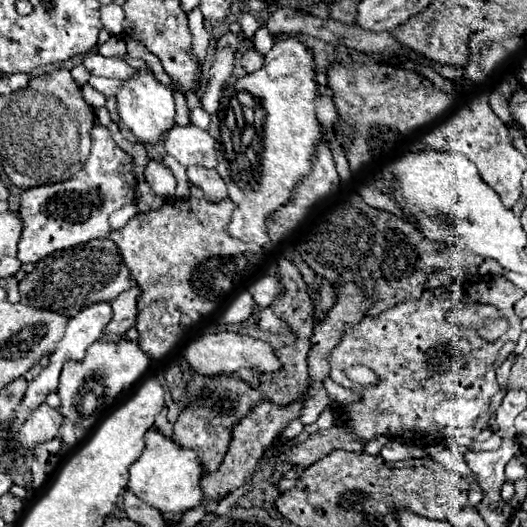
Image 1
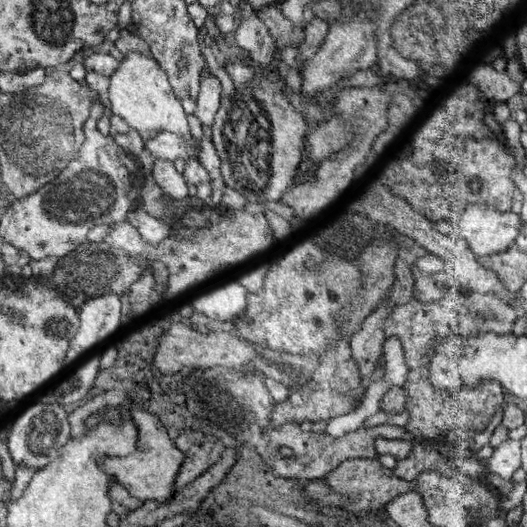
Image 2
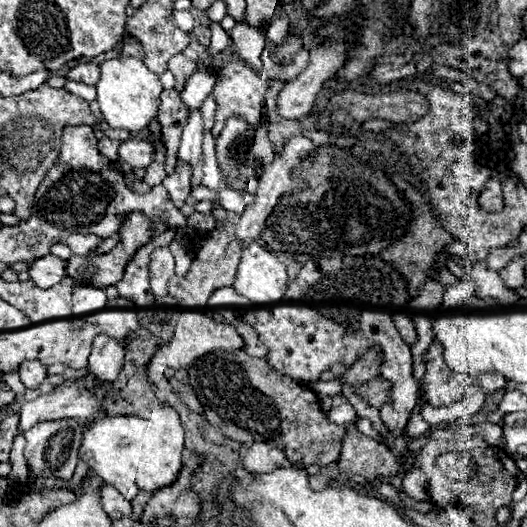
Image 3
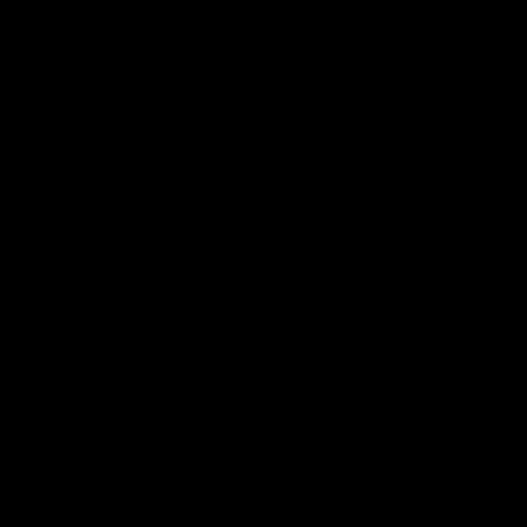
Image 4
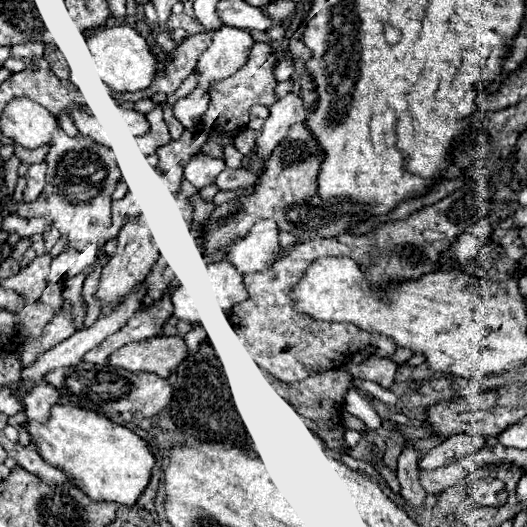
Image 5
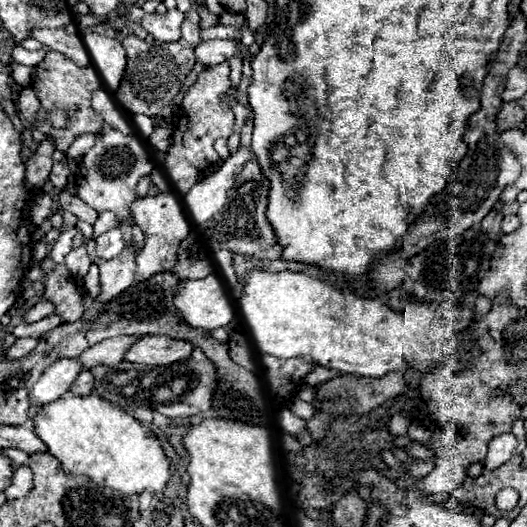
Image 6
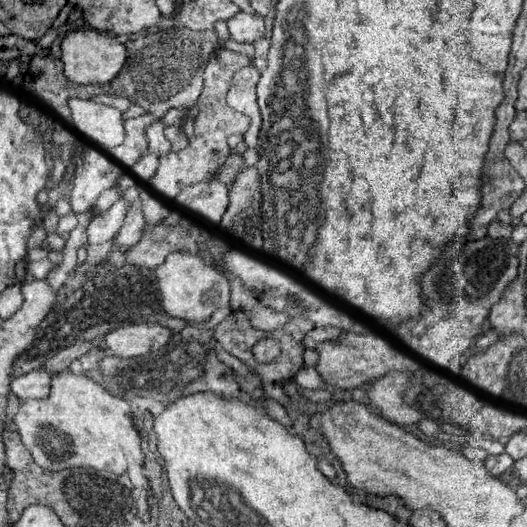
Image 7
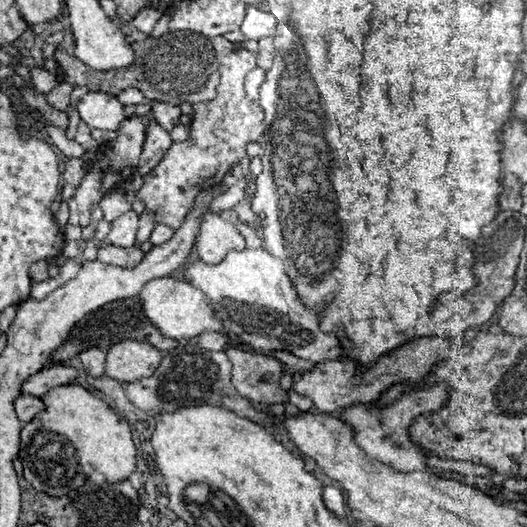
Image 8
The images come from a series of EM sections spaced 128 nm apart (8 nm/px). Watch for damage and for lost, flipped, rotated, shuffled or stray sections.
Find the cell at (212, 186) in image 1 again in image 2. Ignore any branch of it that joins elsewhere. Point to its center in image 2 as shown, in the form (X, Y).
(194, 174)

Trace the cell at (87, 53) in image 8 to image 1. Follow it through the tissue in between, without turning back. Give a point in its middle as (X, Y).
(146, 107)

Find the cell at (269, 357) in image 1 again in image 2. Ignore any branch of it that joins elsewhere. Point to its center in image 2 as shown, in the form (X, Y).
(183, 347)

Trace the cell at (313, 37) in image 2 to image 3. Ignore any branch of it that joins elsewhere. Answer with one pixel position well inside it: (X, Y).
(242, 93)

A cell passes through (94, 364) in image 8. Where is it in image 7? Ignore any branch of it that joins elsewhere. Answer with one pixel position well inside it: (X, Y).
(87, 363)

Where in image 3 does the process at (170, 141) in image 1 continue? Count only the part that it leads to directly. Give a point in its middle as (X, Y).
(138, 153)

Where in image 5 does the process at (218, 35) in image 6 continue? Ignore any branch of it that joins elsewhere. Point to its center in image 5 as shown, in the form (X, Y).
(279, 11)

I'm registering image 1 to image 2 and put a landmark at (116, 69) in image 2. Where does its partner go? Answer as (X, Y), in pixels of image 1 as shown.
(115, 66)

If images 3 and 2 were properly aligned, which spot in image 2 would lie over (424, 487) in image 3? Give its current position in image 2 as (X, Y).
(420, 506)

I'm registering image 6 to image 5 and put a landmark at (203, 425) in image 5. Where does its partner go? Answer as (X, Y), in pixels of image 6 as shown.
(236, 421)

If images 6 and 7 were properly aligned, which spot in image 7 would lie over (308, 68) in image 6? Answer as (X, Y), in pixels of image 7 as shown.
(322, 58)

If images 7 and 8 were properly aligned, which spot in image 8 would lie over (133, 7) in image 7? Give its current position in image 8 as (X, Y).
(143, 6)

